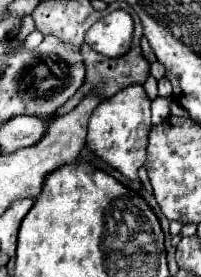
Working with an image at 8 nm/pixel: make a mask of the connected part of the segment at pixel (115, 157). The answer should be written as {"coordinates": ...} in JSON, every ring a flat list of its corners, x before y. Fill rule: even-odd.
{"coordinates":[[130,86,120,90,116,96,104,100,90,116,86,146,106,164,122,172,132,182,140,182,138,168,146,162,146,146,148,132,152,128,150,122,150,100,142,86]]}

